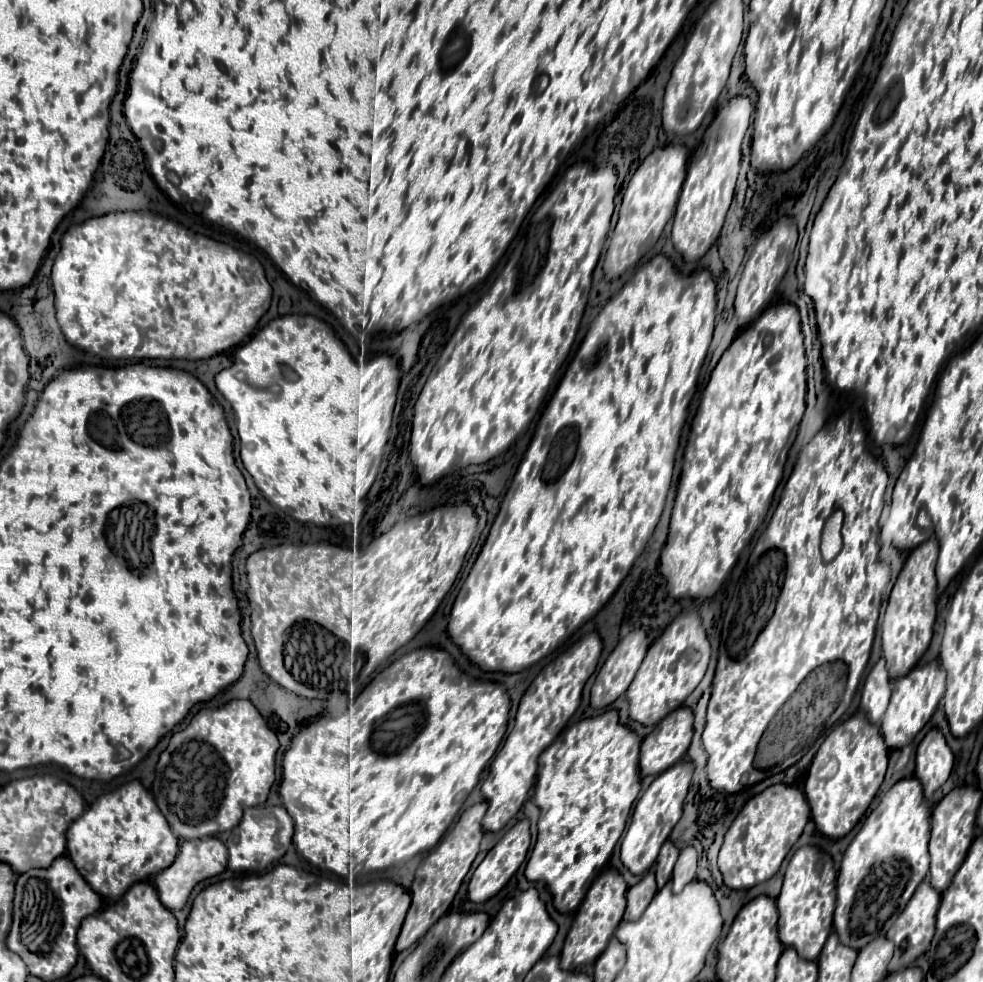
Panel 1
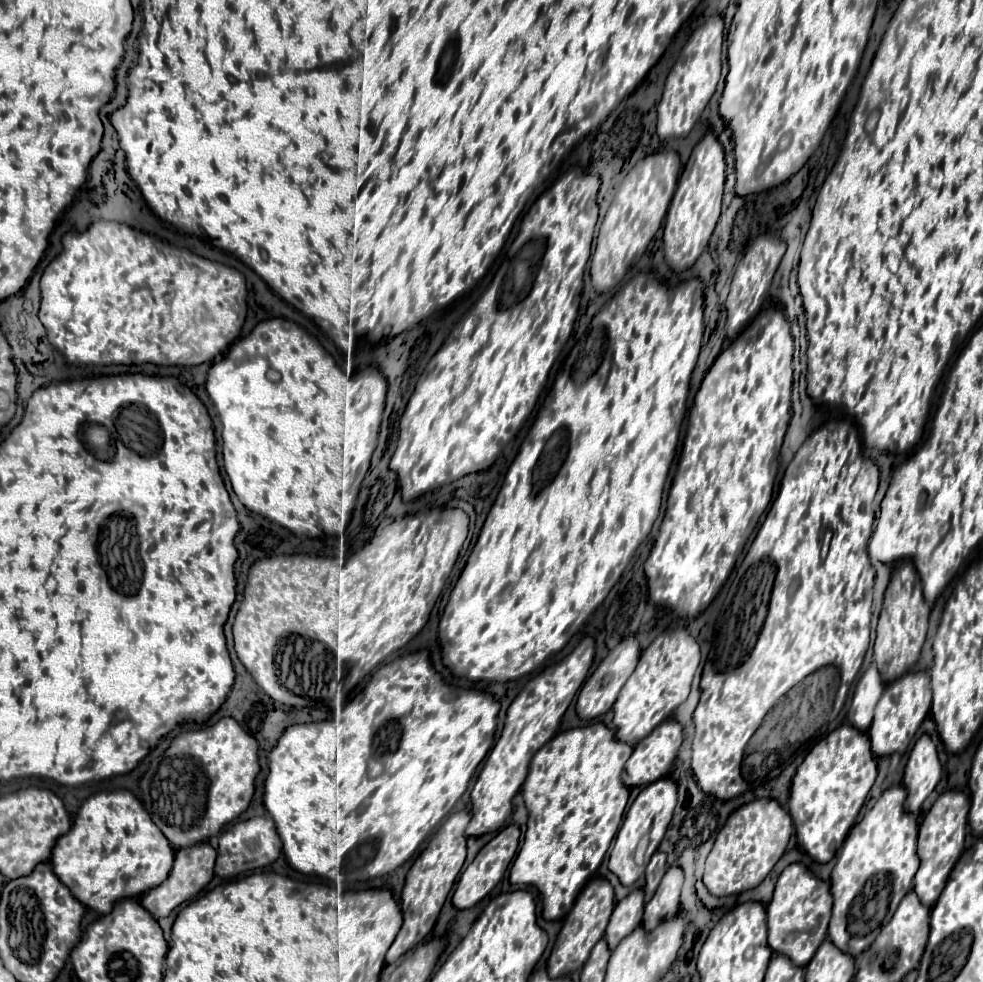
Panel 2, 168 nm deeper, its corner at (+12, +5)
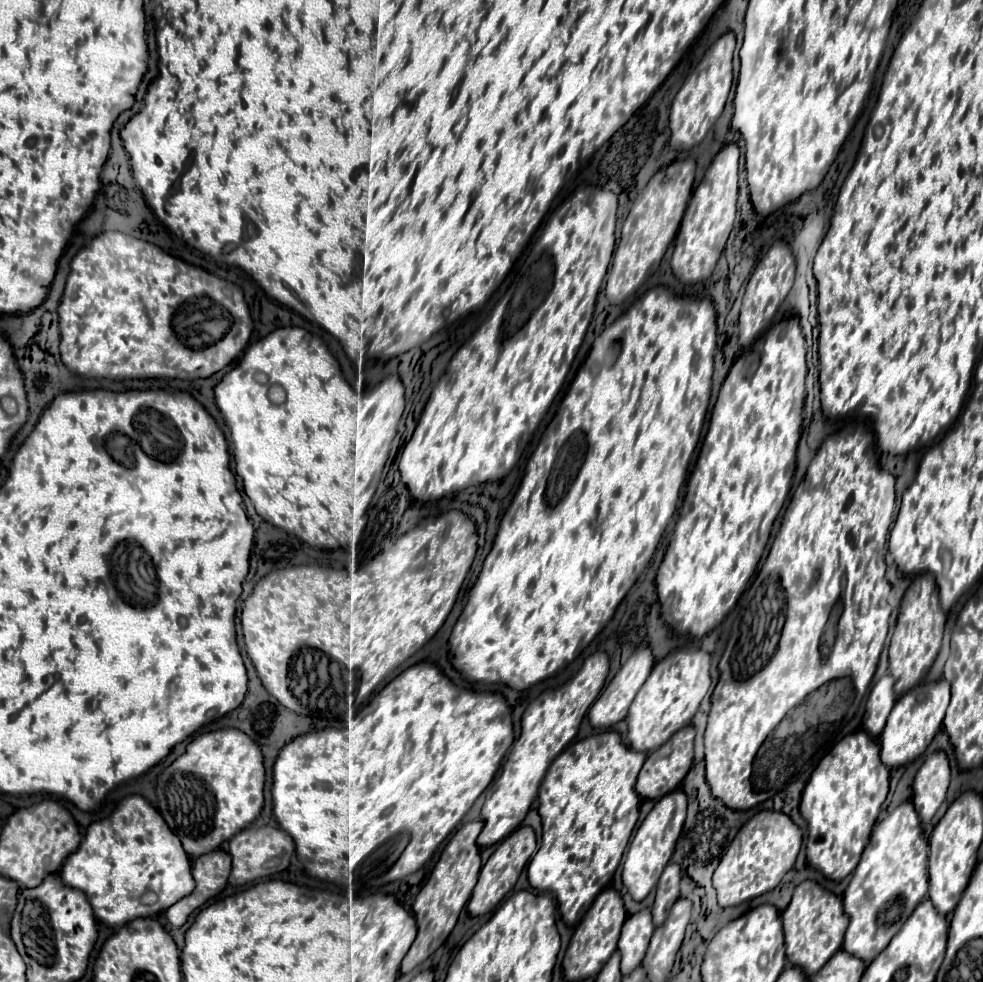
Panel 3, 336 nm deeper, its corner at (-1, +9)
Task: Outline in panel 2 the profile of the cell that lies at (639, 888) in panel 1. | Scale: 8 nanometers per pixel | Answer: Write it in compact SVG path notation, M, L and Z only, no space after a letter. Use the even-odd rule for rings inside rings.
M633 890L627 898L617 902L613 910L613 916L605 932L609 950L615 950L617 944L641 924L641 920L643 920L643 890Z

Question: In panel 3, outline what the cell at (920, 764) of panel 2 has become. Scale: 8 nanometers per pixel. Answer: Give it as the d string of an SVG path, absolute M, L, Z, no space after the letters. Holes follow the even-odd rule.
M942 750L932 752L916 772L914 786L912 786L914 790L912 804L924 824L932 820L940 804L944 802L948 784L950 784L948 758Z

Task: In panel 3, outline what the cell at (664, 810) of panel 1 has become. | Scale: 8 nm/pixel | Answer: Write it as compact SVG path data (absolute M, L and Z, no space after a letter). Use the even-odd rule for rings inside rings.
M678 788L678 790L672 790L666 796L662 796L654 804L654 808L646 816L646 820L640 824L640 828L636 830L636 836L624 854L624 870L622 870L622 882L636 902L644 900L648 896L648 892L656 886L664 866L668 864L668 860L674 852L676 840L682 832L684 818L686 818L686 796Z

